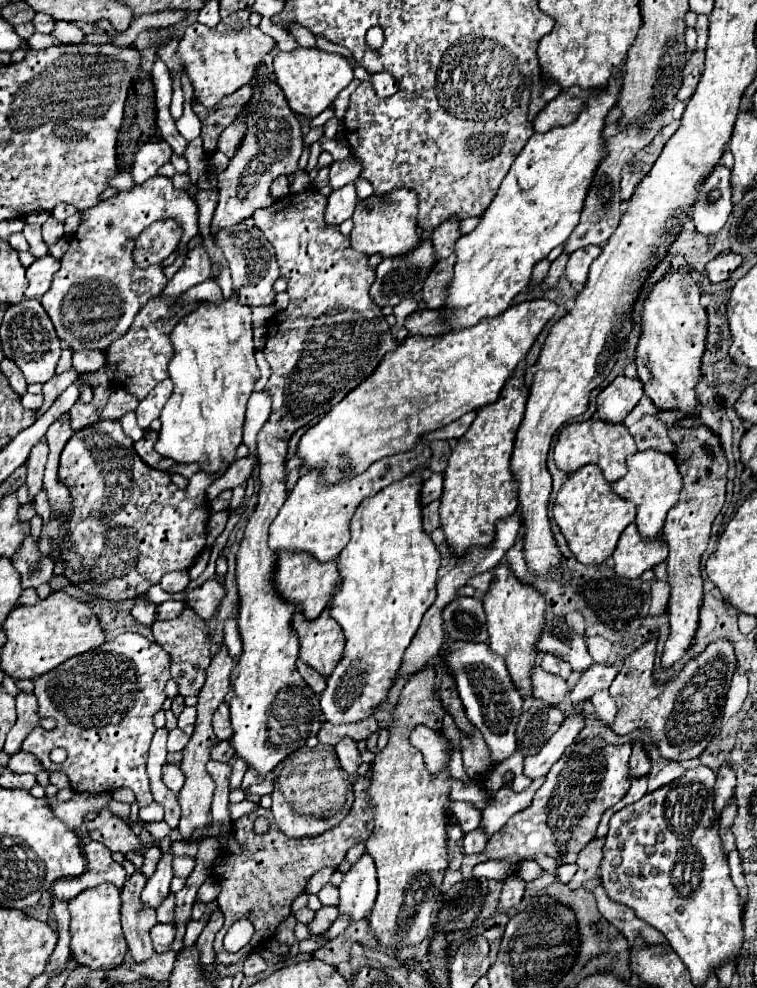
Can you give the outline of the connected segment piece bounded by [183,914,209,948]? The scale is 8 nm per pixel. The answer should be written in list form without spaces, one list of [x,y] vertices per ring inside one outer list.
[[[203,914],[201,920],[191,920],[191,922],[187,924],[187,932],[185,932],[185,938],[183,938],[183,948],[191,948],[191,946],[195,944],[195,940],[199,938],[199,934],[201,934],[201,930],[203,930],[203,926],[205,926],[205,918],[209,920],[209,916]]]

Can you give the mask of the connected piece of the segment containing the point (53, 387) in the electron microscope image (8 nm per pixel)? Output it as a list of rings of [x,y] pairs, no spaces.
[[[71,368],[69,372],[65,374],[59,374],[55,376],[51,382],[43,384],[43,396],[45,396],[45,402],[41,406],[41,410],[37,410],[37,416],[41,416],[41,412],[45,412],[45,408],[49,408],[49,404],[53,404],[53,396],[59,396],[73,380],[77,378],[77,372]]]

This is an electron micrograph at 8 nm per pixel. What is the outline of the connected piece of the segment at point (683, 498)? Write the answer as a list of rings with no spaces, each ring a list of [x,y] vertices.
[[[679,420],[675,428],[669,428],[669,438],[677,448],[675,460],[677,460],[677,468],[683,476],[683,490],[679,496],[677,506],[673,506],[667,514],[667,522],[665,528],[661,532],[667,548],[669,548],[669,558],[667,558],[667,576],[669,576],[669,586],[671,586],[671,594],[669,594],[669,604],[667,604],[667,616],[669,616],[669,638],[665,642],[663,648],[663,656],[661,656],[661,668],[667,670],[671,668],[675,662],[681,660],[681,656],[687,652],[687,648],[691,646],[697,626],[699,626],[699,610],[701,610],[701,598],[703,598],[703,578],[699,572],[699,560],[701,554],[707,548],[709,542],[709,532],[711,532],[711,522],[715,520],[715,516],[719,514],[719,510],[723,508],[725,502],[725,484],[727,484],[727,460],[725,454],[721,450],[721,442],[719,438],[703,424],[693,424],[689,420],[691,426],[683,426],[687,420]]]

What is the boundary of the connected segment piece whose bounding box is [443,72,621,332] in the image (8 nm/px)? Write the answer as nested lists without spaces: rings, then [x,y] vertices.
[[[621,72],[613,76],[609,86],[601,90],[601,96],[593,98],[587,108],[579,114],[579,118],[573,122],[573,126],[563,126],[563,128],[553,128],[545,134],[533,134],[521,154],[515,158],[509,174],[499,186],[497,196],[491,200],[489,208],[479,216],[479,224],[473,232],[463,234],[461,238],[455,240],[455,256],[457,262],[453,266],[453,278],[445,290],[445,324],[449,332],[457,332],[461,328],[477,324],[479,318],[485,316],[495,316],[501,314],[505,308],[509,308],[511,300],[529,284],[531,270],[533,266],[547,258],[547,254],[561,246],[573,228],[577,226],[579,212],[583,208],[585,192],[593,180],[593,172],[599,164],[599,160],[605,156],[603,150],[603,138],[601,130],[605,126],[605,114],[615,106],[617,94],[621,90]]]

